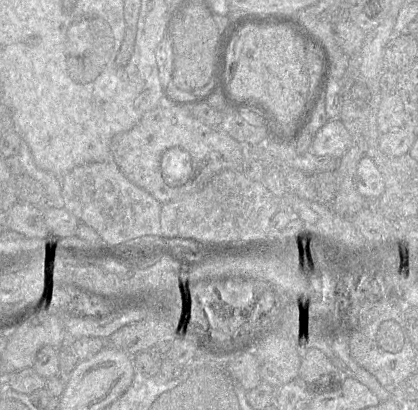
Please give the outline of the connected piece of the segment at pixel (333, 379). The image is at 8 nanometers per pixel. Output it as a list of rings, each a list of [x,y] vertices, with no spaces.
[[[317,348],[303,349],[298,377],[307,385],[326,384],[332,387],[334,383],[343,381],[346,376],[321,350]]]

